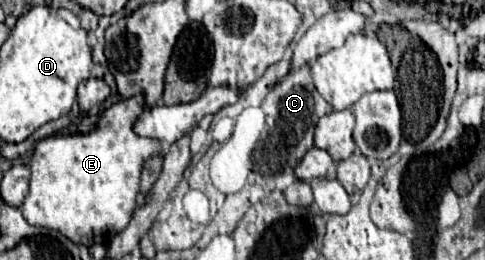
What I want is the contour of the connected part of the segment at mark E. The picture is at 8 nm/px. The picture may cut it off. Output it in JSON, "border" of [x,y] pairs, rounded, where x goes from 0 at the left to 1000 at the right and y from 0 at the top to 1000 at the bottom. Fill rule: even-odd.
{"border":[[[278,369],[208,431],[200,500],[188,515],[105,523],[76,546],[60,608],[60,746],[43,785],[52,846],[64,869],[126,892],[155,938],[225,938],[266,862],[282,800],[278,754],[295,623],[315,585],[332,585],[324,538],[287,531],[274,508],[274,469],[295,423],[291,369]]]}

